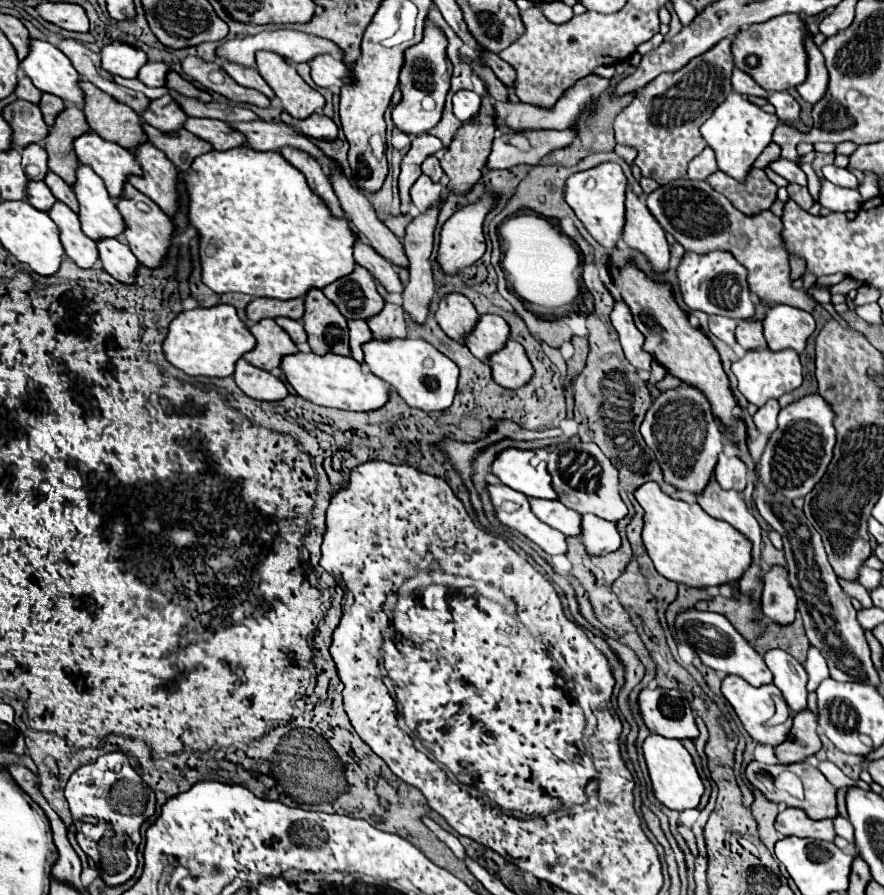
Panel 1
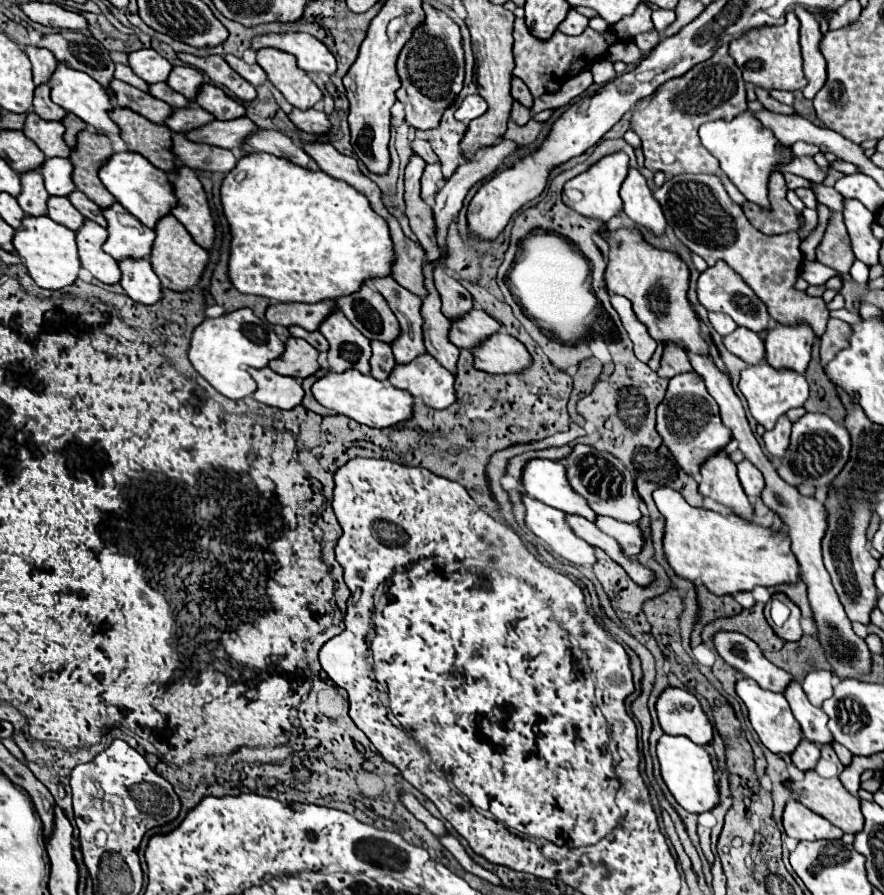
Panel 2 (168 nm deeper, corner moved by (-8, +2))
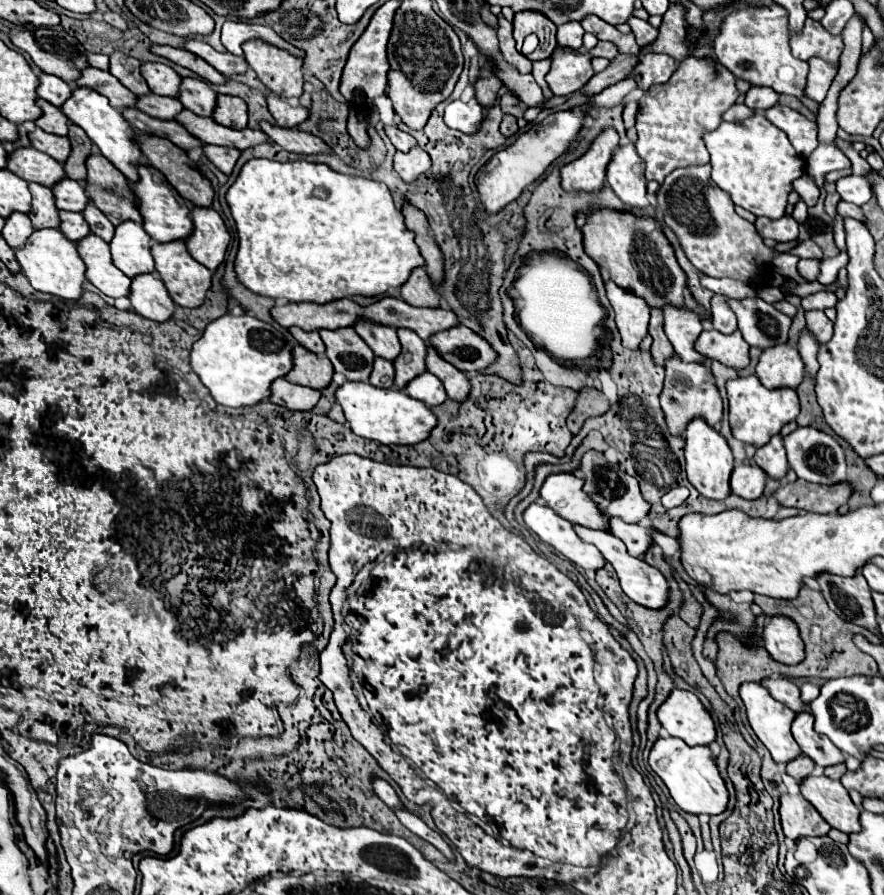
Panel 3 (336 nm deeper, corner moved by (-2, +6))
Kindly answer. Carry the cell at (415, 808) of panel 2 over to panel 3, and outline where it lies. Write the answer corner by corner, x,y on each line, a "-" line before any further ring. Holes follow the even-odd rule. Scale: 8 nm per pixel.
373,779
373,791
393,809
393,807
401,807
401,809
405,809
405,805
403,805
403,801
399,799
399,795
395,793
395,789
387,783
387,781
383,781
383,779

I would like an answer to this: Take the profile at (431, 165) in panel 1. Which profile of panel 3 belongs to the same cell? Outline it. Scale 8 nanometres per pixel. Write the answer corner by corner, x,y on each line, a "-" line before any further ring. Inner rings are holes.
395,125
385,127
385,133
387,133
387,137
391,139
391,143
397,147
397,151
409,151
411,147
415,147
415,145
417,145
417,141
415,141
411,135
403,133
403,131
401,131
401,129
397,129

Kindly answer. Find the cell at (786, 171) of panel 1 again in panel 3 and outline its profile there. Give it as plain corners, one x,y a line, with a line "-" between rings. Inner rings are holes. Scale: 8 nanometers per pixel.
843,199
837,203
837,213
839,213
841,217
855,217
855,219
865,221
863,211
861,211
857,205
853,205
853,203
849,203
849,201
843,201

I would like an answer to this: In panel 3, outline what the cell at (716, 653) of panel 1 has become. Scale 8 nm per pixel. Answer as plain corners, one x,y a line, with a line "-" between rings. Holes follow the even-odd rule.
765,677
765,679
761,679
761,685
771,693
771,697
775,697
781,703
785,703
795,713
797,711
809,711
809,707
799,699
799,687
791,679

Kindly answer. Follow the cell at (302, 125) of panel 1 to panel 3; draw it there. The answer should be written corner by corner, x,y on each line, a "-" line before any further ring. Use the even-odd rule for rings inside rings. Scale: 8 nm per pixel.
269,95
267,105
269,105
269,111
271,111
273,119
281,127
297,127
305,119
309,119
309,109
307,107
301,107
301,105
293,107
293,105
289,105
285,99
281,99
277,95

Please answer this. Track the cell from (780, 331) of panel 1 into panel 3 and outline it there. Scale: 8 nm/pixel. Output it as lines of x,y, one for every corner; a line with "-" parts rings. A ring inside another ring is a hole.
781,343
761,353
757,363
757,377
769,389
775,387
797,387
805,375
805,367
797,347

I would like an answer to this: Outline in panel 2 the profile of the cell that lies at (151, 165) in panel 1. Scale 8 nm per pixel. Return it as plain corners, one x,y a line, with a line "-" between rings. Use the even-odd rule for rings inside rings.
179,167
179,173
169,177
179,199
179,205
173,209
173,215
189,231
193,241
205,251
209,251
215,241
215,219
211,215
207,195
199,179
187,167

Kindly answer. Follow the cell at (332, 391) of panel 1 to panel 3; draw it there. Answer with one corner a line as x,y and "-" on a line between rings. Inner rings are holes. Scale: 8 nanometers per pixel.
345,381
341,387
337,387
335,401
343,407
347,425
353,429
355,435
361,435
365,439
373,439
385,445
393,445
393,443
413,445
425,439
425,435
429,435
429,431
437,423
435,415
429,411
425,403
405,395
399,389
379,389
371,383

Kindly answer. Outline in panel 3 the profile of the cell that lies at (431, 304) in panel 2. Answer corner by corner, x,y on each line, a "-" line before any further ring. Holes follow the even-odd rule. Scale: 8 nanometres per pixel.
427,345
427,357
425,357
425,365
429,371
433,371
433,375
437,375
443,385
445,391
451,399
461,401
465,399
465,395
469,393
469,379
465,377
463,371
459,371
457,367
453,367
451,363
447,363
433,345

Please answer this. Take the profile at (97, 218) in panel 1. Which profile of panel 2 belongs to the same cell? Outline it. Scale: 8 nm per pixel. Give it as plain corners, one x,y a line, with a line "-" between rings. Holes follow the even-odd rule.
115,203
111,209
103,211
109,227
109,239
103,245
103,251
115,261
123,259
145,259
151,255
155,231
139,223
127,209

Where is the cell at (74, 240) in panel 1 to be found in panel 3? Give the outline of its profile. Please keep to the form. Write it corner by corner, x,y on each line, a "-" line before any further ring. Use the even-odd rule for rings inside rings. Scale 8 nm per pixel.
85,235
77,241
77,251
87,265
87,279
109,297
123,297
129,293
131,279
113,267
109,259
109,245
99,235

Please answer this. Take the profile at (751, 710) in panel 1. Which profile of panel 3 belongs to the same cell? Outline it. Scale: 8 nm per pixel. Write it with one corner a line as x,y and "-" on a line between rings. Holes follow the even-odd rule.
743,683
739,687
739,695
745,703
747,709
747,719
749,725
753,729
753,733
759,737
759,741
769,749
771,757
777,763
787,763
791,759
795,759
797,755
801,755
801,749
797,747
797,741
791,735
791,727
789,723
793,723
793,711
789,711
789,707
785,707
783,703
779,703
777,699
773,699
769,695
769,691
765,691
765,687
761,687
759,683

